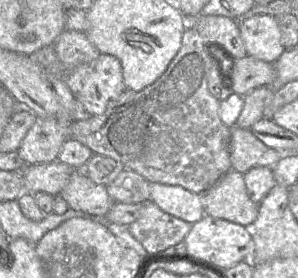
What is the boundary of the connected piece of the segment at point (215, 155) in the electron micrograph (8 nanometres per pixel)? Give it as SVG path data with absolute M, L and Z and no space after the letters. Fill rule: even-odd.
M187 26L179 51L154 83L141 91L125 90L107 105L102 114L91 115L68 125L68 138L88 146L93 153L121 162L125 169L133 170L149 182L181 186L197 194L204 192L232 170L230 128L219 117L220 100L214 98L207 88L209 71L219 63L219 58L216 60L215 56L214 59L211 50L198 32L192 26Z

